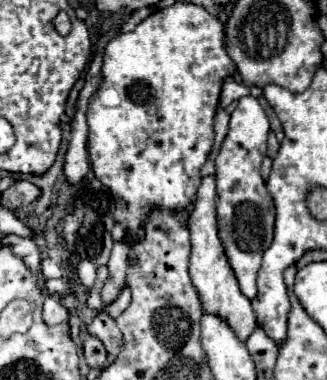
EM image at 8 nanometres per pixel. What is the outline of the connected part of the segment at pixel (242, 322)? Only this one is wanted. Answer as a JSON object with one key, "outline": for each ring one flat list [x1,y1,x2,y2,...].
{"outline":[[206,176,202,178,202,184,196,194,194,202,194,212,190,214,188,220,190,228,190,240,192,240,192,256,190,256,190,276,192,282,198,290,200,302,208,312,214,312,230,324,234,334,240,340,246,340,254,326,256,326,256,316,252,316,252,306,246,296,242,296,238,288,238,280,228,264,222,240,220,240,220,228,218,228,218,216,216,216,216,176]]}

